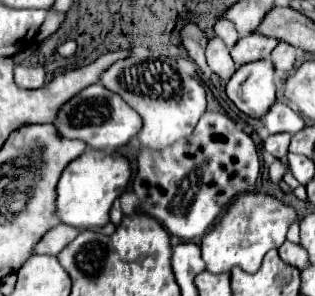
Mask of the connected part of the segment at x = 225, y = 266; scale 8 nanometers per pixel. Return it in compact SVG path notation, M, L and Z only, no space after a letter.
M240 193L220 221L202 237L202 259L210 273L224 273L232 267L242 267L248 273L260 269L262 257L270 249L278 249L286 241L288 227L298 219L292 205L282 203L280 199L266 193Z

